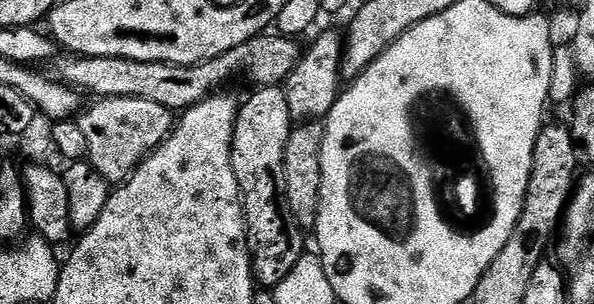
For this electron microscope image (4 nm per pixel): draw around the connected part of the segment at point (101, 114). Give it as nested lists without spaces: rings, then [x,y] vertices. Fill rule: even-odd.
[[[103,97],[93,102],[91,109],[83,108],[77,118],[80,131],[84,131],[84,137],[88,139],[91,165],[104,179],[111,183],[126,181],[138,170],[138,164],[145,157],[149,157],[159,145],[165,143],[170,137],[176,124],[175,110],[168,107],[160,107],[160,103],[152,103],[149,99],[136,99],[135,97]]]

